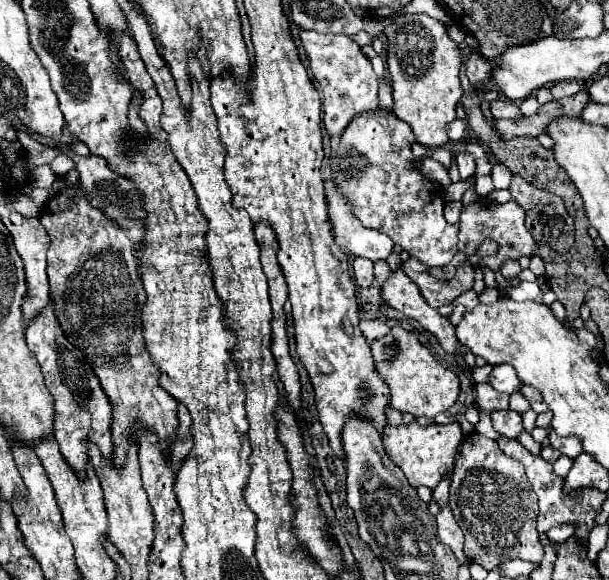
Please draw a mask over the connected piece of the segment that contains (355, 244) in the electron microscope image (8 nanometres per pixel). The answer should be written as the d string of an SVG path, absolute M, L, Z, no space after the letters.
M328 185L326 199L328 199L332 229L334 229L334 239L344 251L352 255L362 255L374 263L380 259L386 259L392 253L392 247L394 247L392 239L380 233L378 229L366 229L350 213L350 205L336 191L334 185Z

